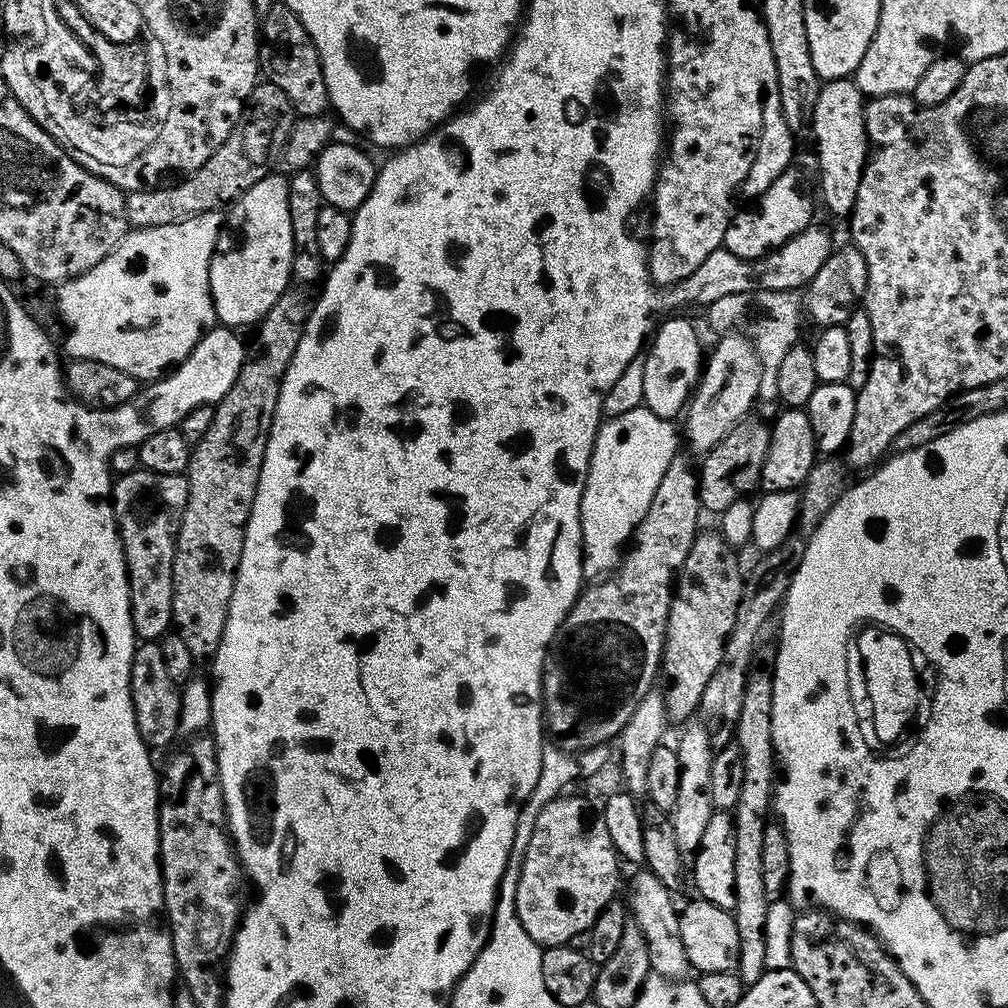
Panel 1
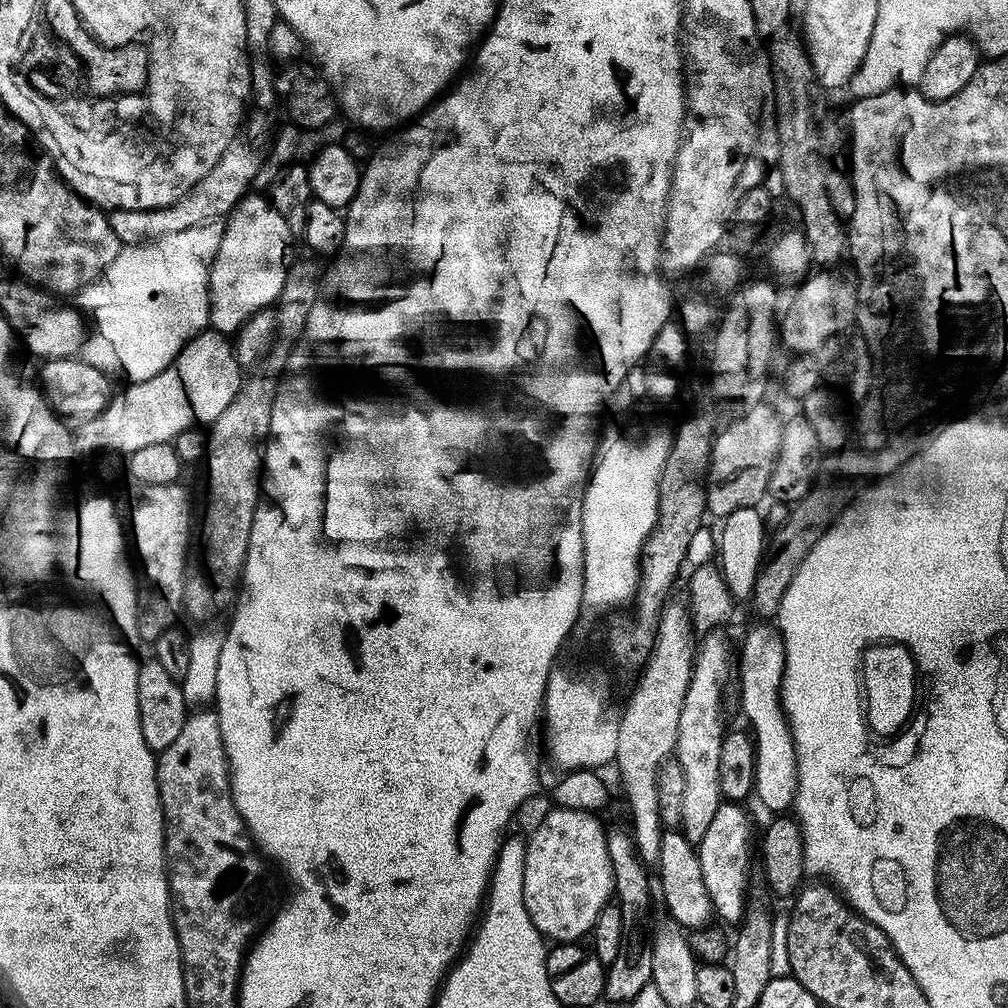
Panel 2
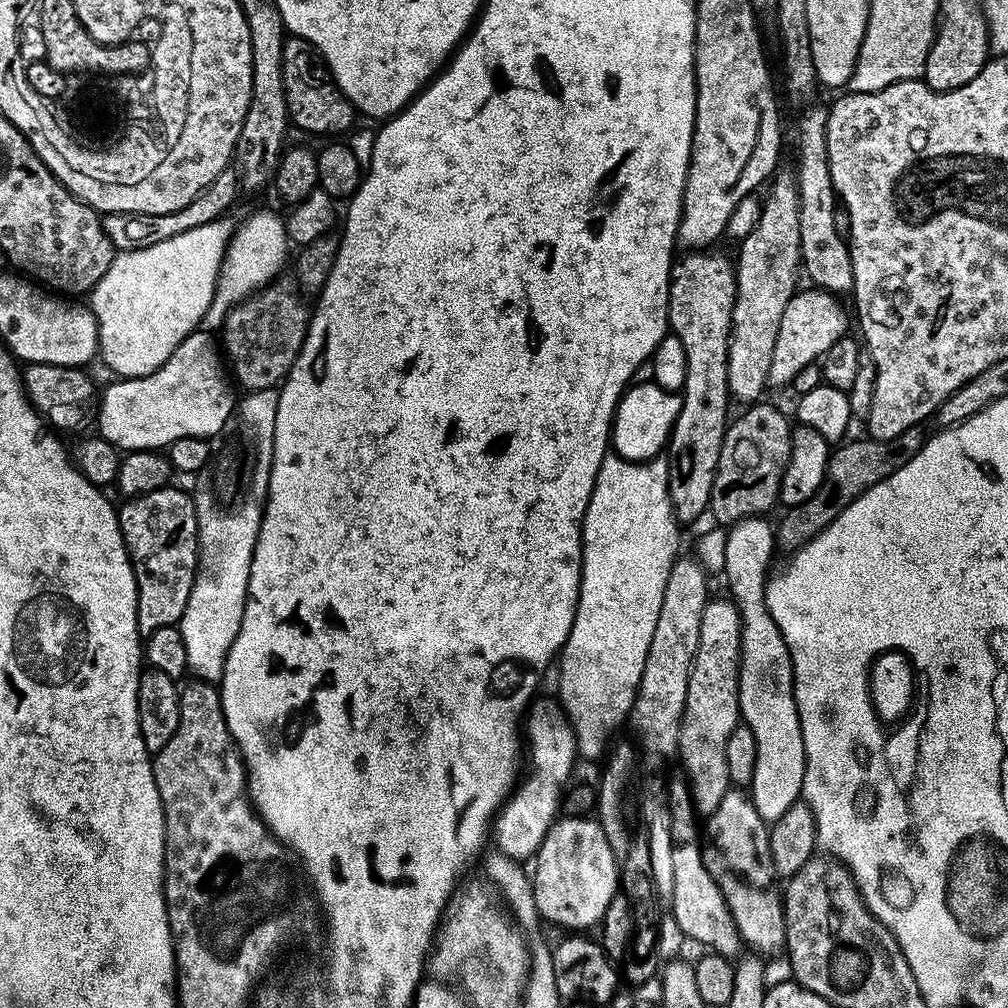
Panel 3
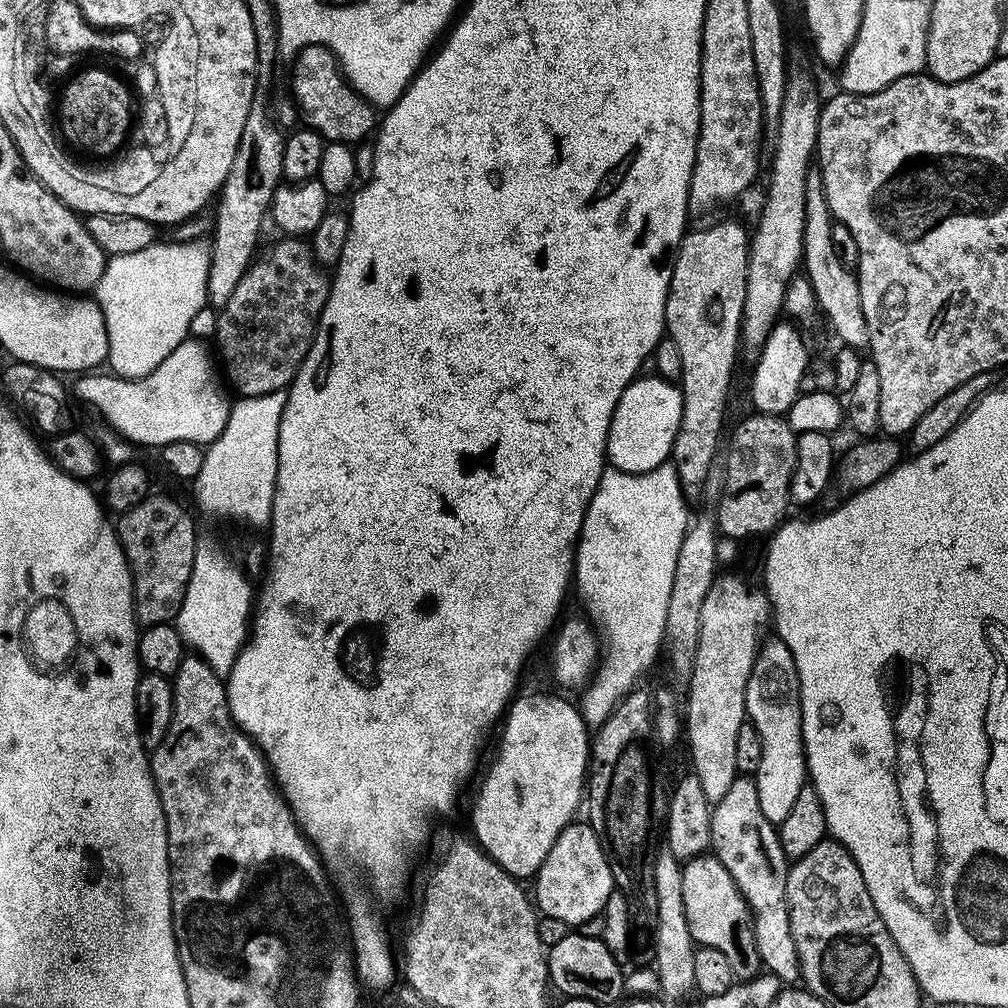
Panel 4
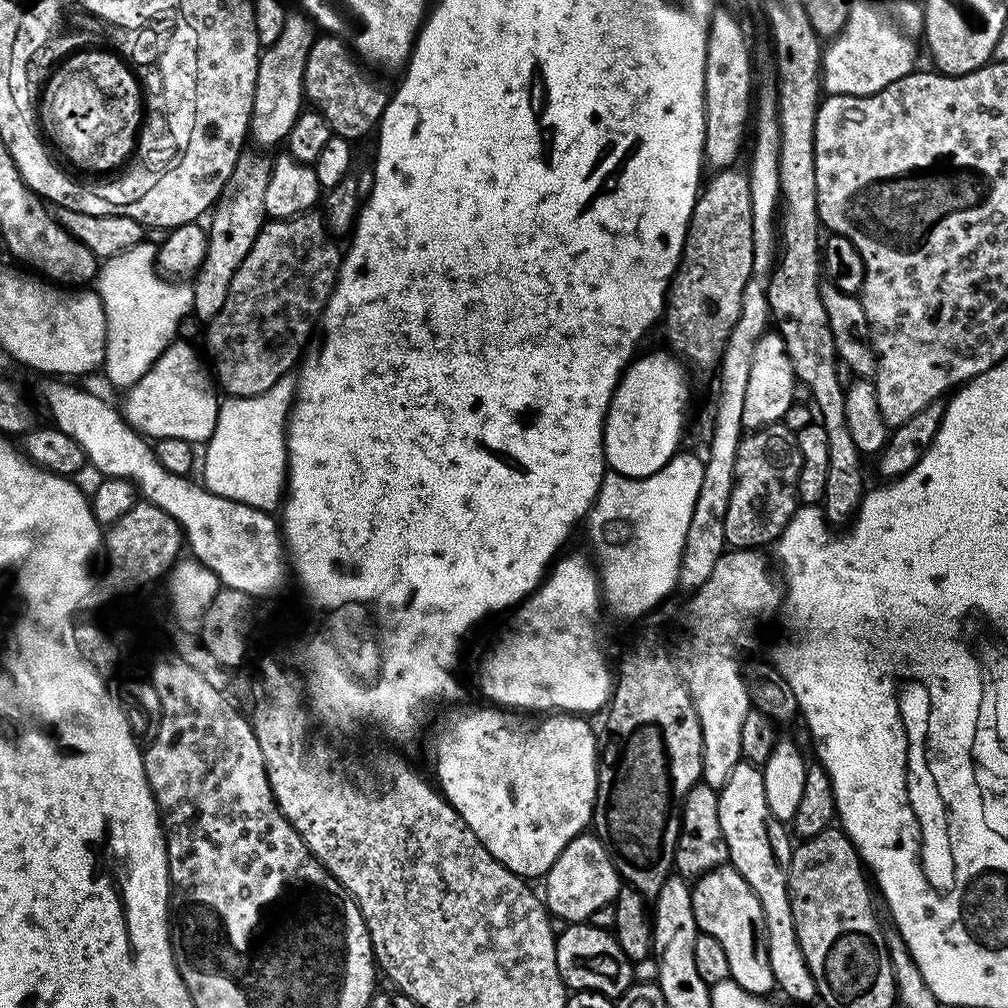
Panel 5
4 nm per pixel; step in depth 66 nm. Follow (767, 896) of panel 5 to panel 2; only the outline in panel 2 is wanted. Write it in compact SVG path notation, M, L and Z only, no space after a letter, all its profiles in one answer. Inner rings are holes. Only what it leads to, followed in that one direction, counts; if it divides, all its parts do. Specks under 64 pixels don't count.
M721 802L696 853L715 915L733 926L739 925L746 915L744 895L748 892L748 855L752 850L754 852L754 836L752 840L752 820L747 810L736 802Z

